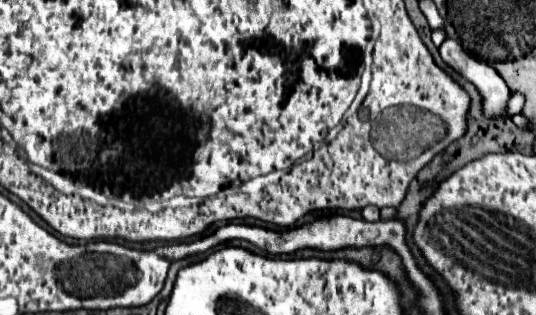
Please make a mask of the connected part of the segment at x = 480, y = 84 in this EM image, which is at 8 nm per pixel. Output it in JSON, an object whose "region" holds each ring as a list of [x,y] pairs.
{"region":[[[444,40],[440,46],[440,56],[448,66],[452,66],[458,74],[462,74],[480,90],[484,100],[484,114],[488,118],[504,116],[510,90],[492,66],[468,56],[456,40]]]}

